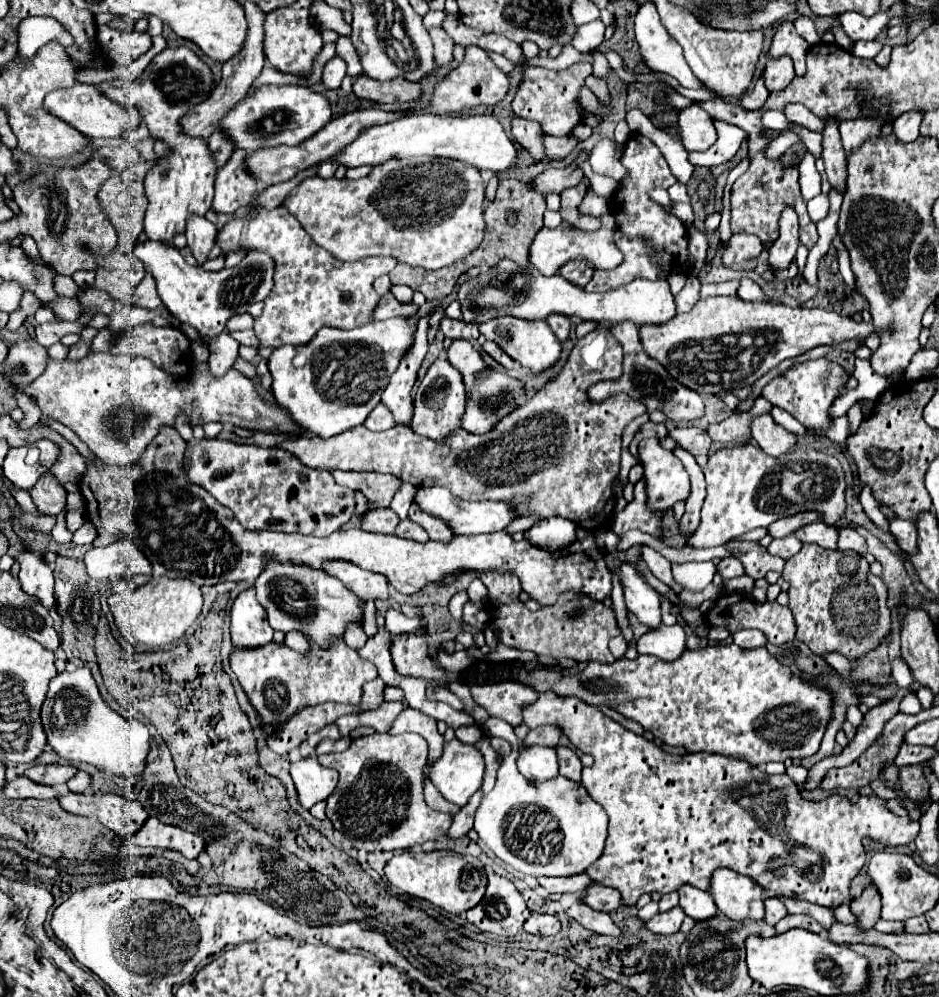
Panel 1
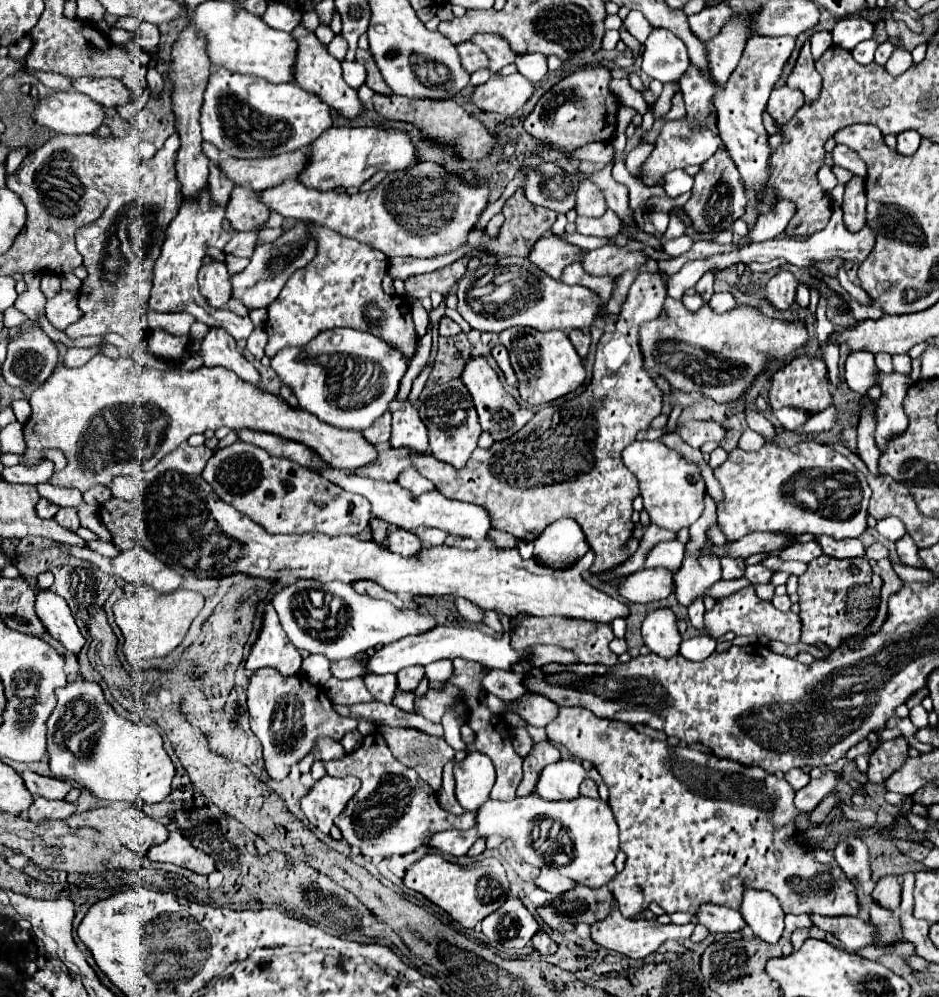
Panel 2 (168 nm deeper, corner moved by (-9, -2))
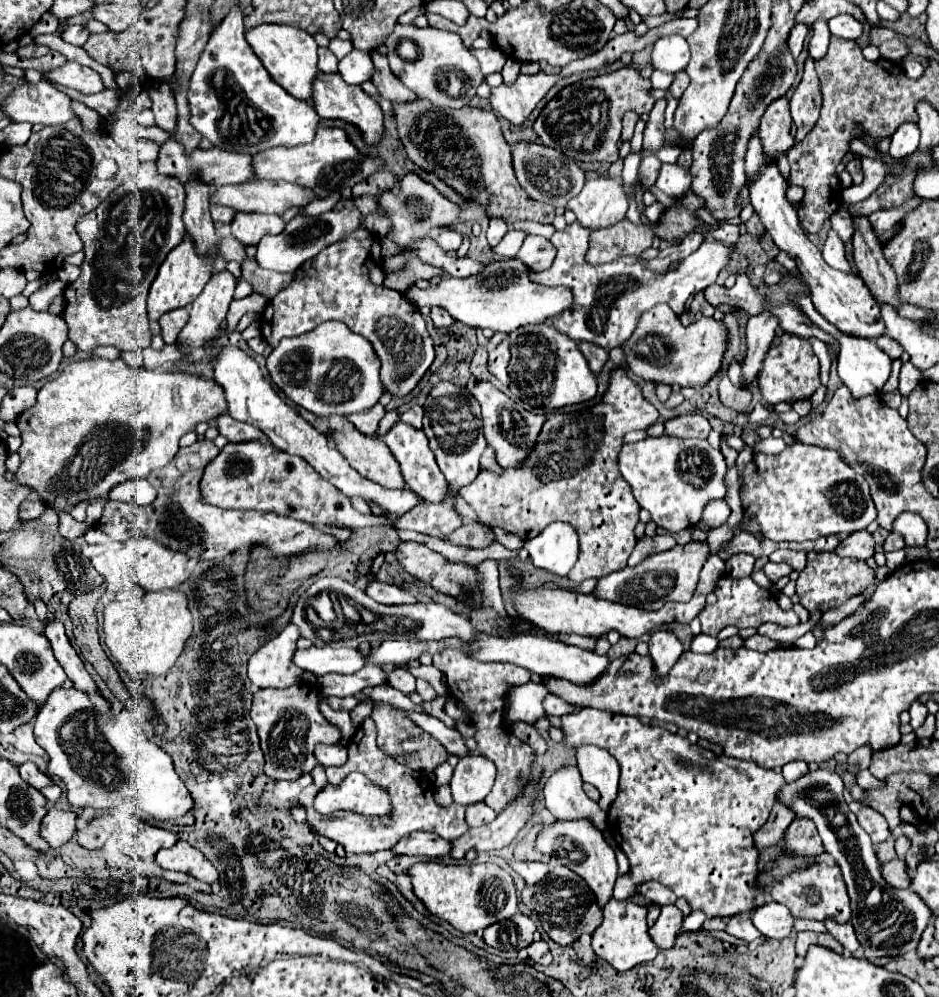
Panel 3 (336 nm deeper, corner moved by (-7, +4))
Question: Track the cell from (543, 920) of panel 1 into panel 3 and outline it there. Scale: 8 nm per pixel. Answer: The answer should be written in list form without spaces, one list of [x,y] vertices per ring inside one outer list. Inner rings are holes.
[[[544,939],[534,941],[532,945],[528,945],[528,957],[540,965],[550,965],[552,961],[552,953],[548,949],[548,943]]]

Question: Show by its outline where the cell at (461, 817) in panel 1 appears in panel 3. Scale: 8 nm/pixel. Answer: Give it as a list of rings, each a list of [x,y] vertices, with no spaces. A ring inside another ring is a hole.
[[[410,833],[400,843],[392,847],[398,855],[418,855],[418,857],[446,857],[448,849],[452,849],[452,841],[440,839],[440,835],[432,833]]]

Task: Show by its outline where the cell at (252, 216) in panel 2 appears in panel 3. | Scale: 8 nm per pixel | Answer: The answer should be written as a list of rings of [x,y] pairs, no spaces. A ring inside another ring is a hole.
[[[236,213],[232,223],[232,235],[242,245],[258,245],[264,235],[278,235],[284,229],[284,221],[278,215],[260,213]]]

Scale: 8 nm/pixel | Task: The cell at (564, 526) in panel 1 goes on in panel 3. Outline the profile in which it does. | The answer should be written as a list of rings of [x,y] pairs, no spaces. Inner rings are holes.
[[[556,521],[548,525],[538,537],[528,539],[524,547],[536,567],[554,575],[568,575],[578,557],[578,535],[570,523]]]

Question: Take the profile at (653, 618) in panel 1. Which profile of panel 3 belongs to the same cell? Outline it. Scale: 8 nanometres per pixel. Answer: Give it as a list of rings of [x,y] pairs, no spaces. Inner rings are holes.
[[[658,629],[650,635],[648,647],[650,647],[650,657],[656,665],[656,671],[660,675],[668,673],[672,669],[672,665],[678,661],[680,653],[684,651],[682,643],[676,639],[676,635],[672,635],[670,631],[664,631],[664,629]]]

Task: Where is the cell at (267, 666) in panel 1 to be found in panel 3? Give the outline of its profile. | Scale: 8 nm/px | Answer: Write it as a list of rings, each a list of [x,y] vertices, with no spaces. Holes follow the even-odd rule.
[[[298,681],[286,689],[258,689],[254,693],[250,715],[258,727],[260,747],[266,759],[264,771],[272,779],[292,781],[302,773],[312,771],[316,765],[314,745],[334,745],[342,737],[342,731],[326,721],[326,717],[320,713],[320,687],[308,687],[304,681]]]

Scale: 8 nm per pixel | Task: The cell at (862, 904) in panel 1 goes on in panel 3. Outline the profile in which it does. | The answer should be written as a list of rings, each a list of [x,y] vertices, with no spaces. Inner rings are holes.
[[[892,859],[882,867],[884,881],[894,887],[894,889],[908,889],[910,887],[910,877],[906,871],[904,859]]]

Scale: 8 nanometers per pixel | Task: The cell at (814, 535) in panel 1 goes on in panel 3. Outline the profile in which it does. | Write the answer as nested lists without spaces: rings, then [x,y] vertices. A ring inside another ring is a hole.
[[[856,531],[848,535],[840,545],[834,549],[840,557],[854,557],[854,559],[868,559],[874,555],[874,539],[868,531]]]

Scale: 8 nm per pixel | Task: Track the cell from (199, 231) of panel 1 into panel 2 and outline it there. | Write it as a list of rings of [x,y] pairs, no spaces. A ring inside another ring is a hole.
[[[212,261],[208,267],[202,267],[198,273],[198,285],[200,285],[200,295],[208,301],[210,307],[220,309],[230,301],[232,283],[224,263]]]

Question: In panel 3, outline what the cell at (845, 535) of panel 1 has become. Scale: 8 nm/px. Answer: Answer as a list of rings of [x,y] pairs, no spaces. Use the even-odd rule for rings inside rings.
[[[890,533],[890,535],[886,537],[884,545],[882,545],[884,551],[896,551],[896,549],[902,549],[902,547],[904,547],[904,539],[902,539],[902,535],[898,535],[898,533]]]

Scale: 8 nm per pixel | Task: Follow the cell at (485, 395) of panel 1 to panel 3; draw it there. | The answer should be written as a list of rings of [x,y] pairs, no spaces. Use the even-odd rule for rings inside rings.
[[[486,447],[484,449],[484,453],[482,453],[482,459],[480,459],[480,465],[482,467],[486,467],[486,469],[490,469],[490,471],[500,471],[500,467],[496,465],[496,457],[494,457],[494,451],[492,451],[492,447]]]

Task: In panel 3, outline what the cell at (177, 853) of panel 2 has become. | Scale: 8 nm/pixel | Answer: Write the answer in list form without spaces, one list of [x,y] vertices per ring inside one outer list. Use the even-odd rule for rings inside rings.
[[[178,839],[174,847],[158,851],[156,865],[160,865],[162,869],[188,873],[206,883],[214,883],[218,879],[216,867],[212,867],[212,863],[196,847],[192,847],[182,839]]]

